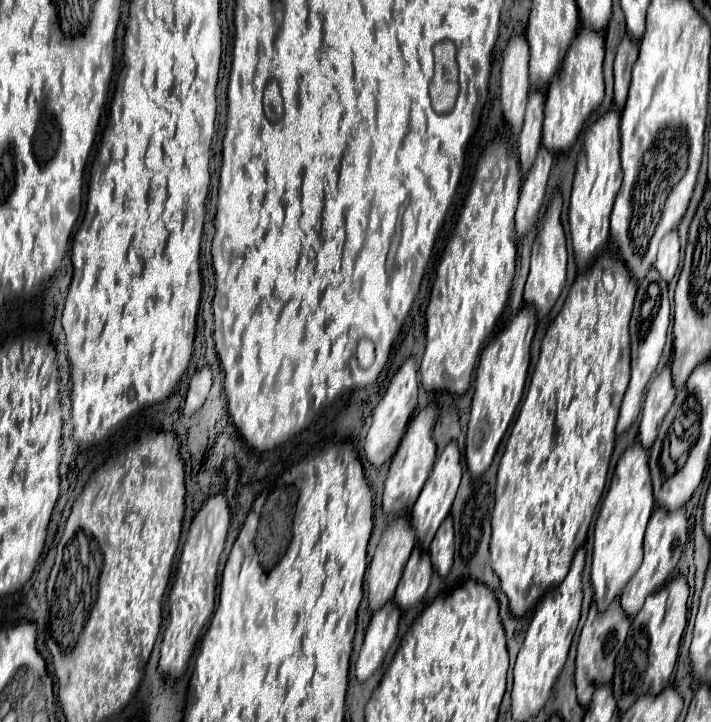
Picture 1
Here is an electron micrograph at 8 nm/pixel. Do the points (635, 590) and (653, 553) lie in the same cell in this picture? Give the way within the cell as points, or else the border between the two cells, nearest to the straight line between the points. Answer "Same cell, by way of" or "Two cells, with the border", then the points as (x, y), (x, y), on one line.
Same cell, by way of (634, 586)

